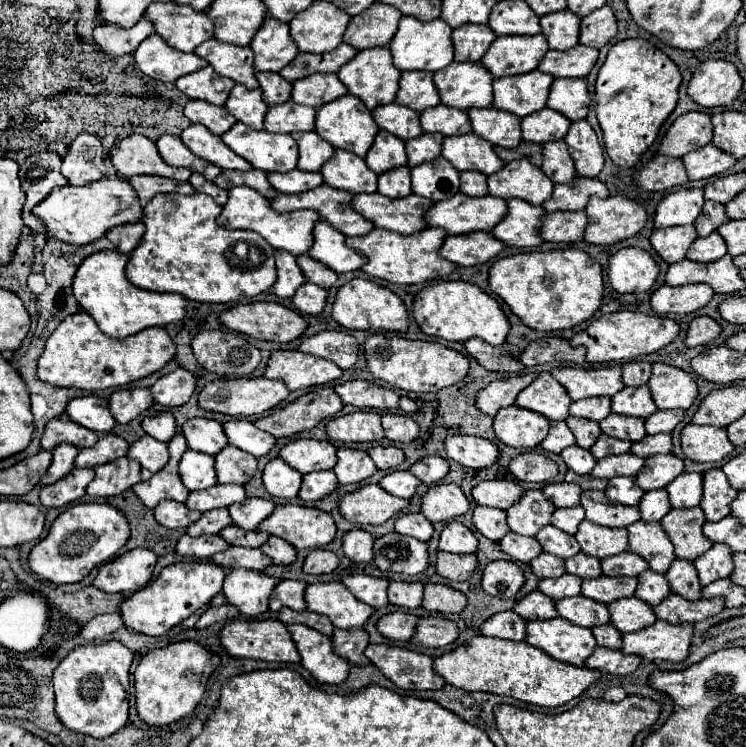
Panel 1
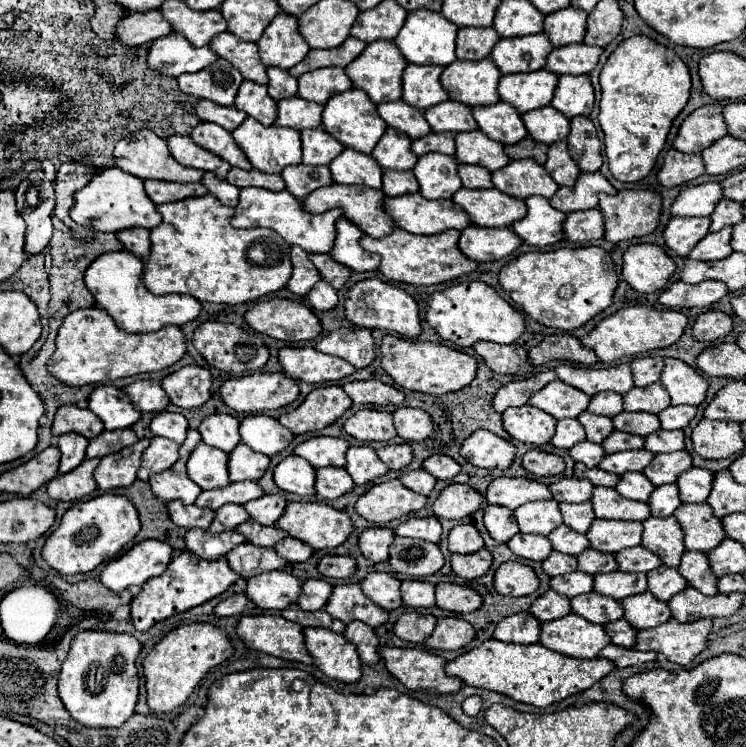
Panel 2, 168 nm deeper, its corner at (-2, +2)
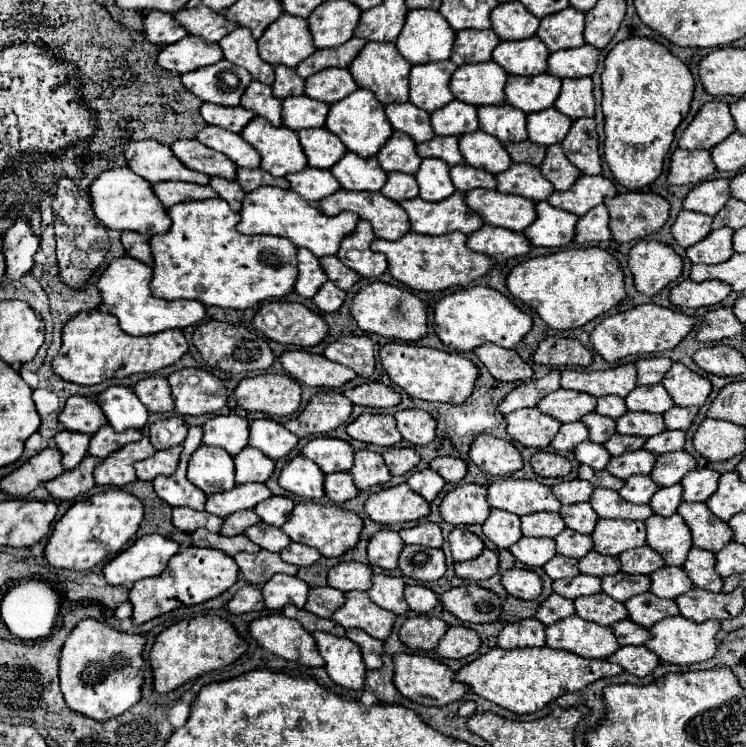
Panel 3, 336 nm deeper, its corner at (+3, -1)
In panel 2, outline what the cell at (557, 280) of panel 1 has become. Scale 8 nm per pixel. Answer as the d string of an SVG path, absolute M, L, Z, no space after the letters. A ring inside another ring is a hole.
M583 246L521 254L501 268L499 282L509 298L517 302L533 320L569 332L611 306L619 278L611 256L603 248Z

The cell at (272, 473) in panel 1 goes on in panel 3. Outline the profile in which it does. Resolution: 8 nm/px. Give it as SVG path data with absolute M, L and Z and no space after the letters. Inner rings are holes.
M302 455L294 457L282 467L278 483L288 493L294 493L304 499L320 499L324 495L324 473L316 463L304 459Z

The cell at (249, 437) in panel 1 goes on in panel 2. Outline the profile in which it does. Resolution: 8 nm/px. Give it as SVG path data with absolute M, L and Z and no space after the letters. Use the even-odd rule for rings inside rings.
M257 414L257 416L247 416L241 422L241 442L247 444L251 450L267 454L267 456L275 456L277 452L285 450L291 440L295 438L295 434L285 428L279 420L265 416L265 414Z

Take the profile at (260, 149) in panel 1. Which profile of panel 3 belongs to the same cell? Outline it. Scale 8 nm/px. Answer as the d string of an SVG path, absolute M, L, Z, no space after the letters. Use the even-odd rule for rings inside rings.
M254 117L240 133L260 155L260 169L270 175L288 175L302 171L308 161L304 159L298 143L298 133L286 127L272 127L262 117Z

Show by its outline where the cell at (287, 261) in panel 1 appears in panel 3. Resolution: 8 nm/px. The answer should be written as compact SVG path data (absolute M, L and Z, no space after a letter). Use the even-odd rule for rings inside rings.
M298 249L298 279L294 291L302 297L312 297L326 281L328 277L320 267L318 257L308 253L306 249Z

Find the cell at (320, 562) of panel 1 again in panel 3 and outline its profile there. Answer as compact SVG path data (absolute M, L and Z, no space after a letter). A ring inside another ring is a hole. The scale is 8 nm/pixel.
M356 561L338 563L328 571L328 585L340 589L342 593L352 589L366 591L370 587L370 579L372 579L372 569Z

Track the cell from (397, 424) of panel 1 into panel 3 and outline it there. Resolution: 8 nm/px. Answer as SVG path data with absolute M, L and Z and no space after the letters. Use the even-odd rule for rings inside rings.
M400 409L394 417L398 431L412 445L428 445L436 435L436 421L422 409Z

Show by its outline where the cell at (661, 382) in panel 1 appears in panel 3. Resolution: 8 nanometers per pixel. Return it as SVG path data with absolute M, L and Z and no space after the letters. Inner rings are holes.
M672 363L670 371L662 379L662 385L678 407L702 407L712 391L712 385L706 377L692 373L682 363Z

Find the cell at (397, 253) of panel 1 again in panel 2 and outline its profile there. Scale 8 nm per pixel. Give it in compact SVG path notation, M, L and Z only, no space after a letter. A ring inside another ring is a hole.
M395 228L389 236L375 240L371 236L361 238L361 246L367 252L375 252L381 256L381 274L393 282L405 282L413 286L431 286L455 280L463 274L469 274L477 268L477 262L459 252L459 230L445 230L435 236L419 236Z

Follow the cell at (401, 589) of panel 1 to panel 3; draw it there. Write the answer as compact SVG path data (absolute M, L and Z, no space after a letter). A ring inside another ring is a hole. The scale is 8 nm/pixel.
M408 585L404 589L404 599L408 607L416 613L428 613L438 605L436 593L424 585Z

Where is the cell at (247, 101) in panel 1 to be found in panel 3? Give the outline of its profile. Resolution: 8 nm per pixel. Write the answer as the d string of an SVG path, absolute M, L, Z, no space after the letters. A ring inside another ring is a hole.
M252 81L240 99L240 107L254 111L274 127L280 127L280 103L282 101L272 95L272 87L258 81Z

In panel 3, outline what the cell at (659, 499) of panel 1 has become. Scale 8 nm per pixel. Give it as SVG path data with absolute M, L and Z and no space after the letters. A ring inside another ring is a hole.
M672 485L672 487L660 487L654 497L650 499L650 507L656 515L662 517L670 517L676 513L678 505L682 503L682 485Z

